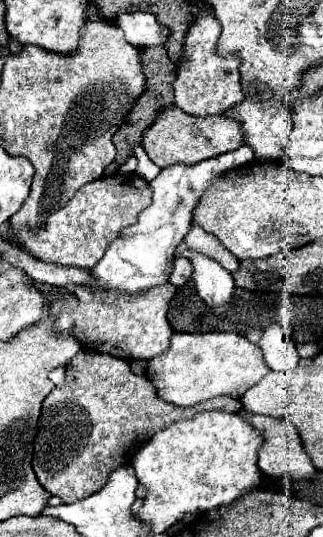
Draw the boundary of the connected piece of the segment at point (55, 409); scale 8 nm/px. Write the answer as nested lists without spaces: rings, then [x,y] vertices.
[[[79,353],[67,365],[65,383],[55,387],[43,401],[33,469],[51,495],[61,497],[63,503],[75,503],[103,489],[109,473],[131,463],[137,449],[159,429],[209,409],[239,411],[241,401],[223,395],[193,407],[169,405],[157,397],[153,383],[145,375],[131,371],[125,359],[103,353]]]

